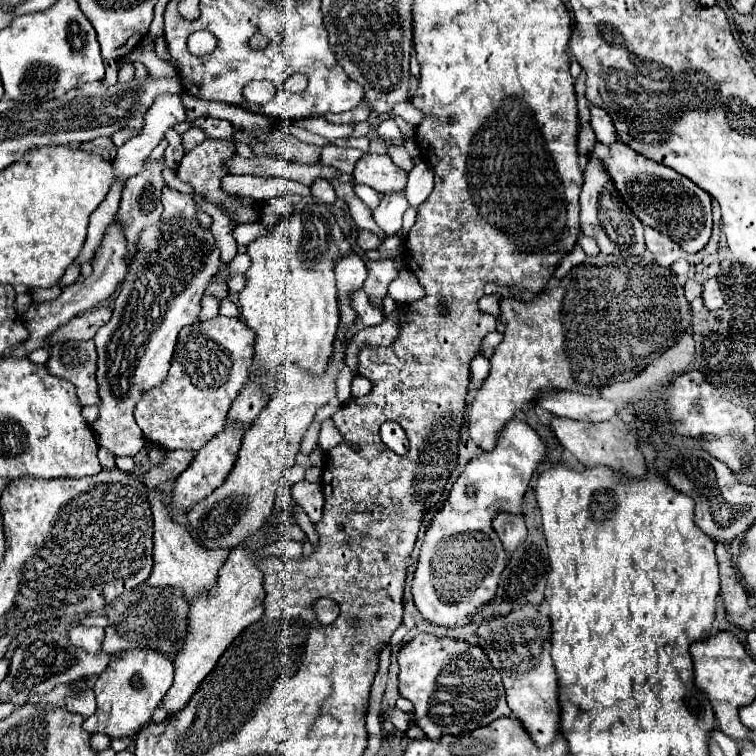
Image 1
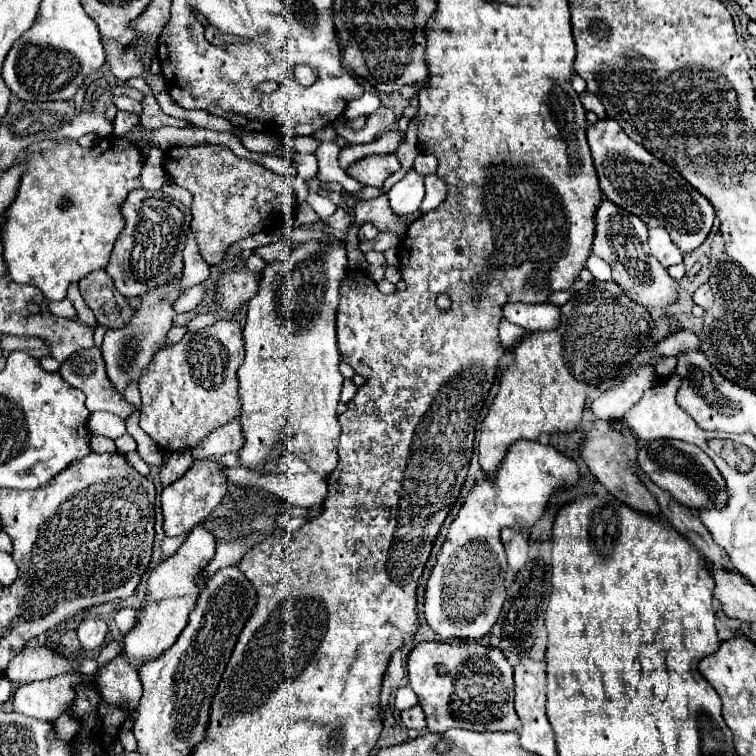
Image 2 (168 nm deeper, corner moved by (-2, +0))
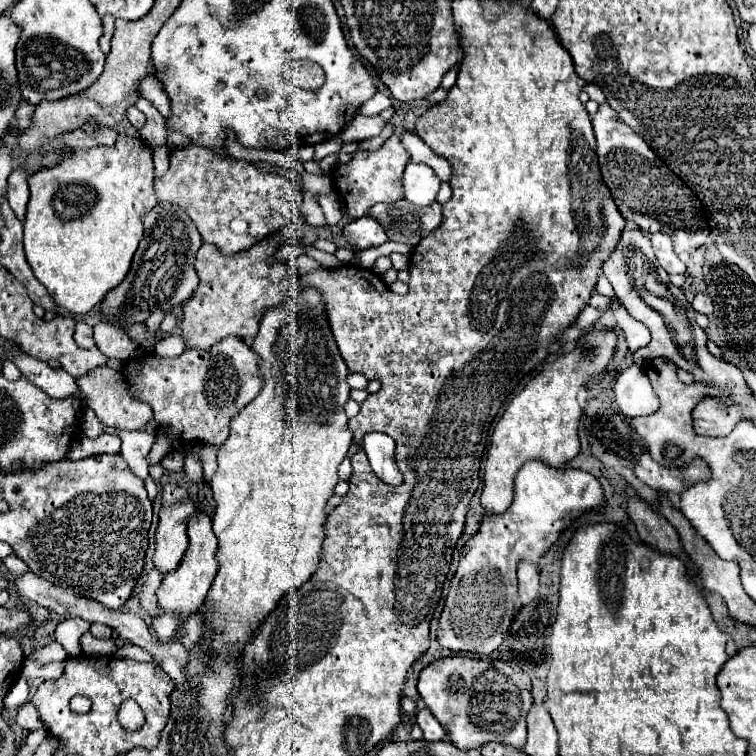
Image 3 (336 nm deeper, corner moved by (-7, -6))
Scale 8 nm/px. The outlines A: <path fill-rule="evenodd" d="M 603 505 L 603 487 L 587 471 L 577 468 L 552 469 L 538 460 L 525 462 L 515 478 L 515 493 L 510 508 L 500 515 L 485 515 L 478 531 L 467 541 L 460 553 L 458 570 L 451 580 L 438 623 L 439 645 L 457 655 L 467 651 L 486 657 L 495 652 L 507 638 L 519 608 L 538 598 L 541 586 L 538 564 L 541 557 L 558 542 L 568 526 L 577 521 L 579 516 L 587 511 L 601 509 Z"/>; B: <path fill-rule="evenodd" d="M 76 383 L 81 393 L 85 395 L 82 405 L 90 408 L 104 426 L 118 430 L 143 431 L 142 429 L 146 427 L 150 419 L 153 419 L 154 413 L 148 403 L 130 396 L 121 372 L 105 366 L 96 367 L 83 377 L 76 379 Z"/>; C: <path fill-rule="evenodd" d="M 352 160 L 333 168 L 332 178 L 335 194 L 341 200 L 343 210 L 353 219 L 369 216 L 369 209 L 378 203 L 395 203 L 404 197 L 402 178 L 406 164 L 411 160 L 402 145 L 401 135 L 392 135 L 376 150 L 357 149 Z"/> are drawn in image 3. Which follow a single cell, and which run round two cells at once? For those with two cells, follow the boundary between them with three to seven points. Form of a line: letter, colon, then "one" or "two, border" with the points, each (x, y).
A: two, border (537, 565), (523, 560), (516, 569), (518, 585), (517, 603), (520, 606)
B: one
C: one

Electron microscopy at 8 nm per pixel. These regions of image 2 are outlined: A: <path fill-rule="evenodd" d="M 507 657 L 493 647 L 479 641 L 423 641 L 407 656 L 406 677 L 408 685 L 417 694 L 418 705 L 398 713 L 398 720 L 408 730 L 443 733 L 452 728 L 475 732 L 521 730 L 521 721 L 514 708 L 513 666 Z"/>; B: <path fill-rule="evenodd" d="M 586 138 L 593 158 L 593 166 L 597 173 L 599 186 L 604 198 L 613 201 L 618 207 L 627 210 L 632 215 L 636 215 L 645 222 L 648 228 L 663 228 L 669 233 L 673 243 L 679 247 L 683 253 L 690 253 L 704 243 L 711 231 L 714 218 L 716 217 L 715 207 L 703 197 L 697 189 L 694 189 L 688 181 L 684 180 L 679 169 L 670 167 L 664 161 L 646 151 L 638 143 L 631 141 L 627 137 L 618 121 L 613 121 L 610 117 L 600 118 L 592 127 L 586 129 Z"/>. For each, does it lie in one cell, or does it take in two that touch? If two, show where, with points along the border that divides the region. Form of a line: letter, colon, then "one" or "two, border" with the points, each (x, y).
A: two, border (418, 704), (424, 714), (426, 730)
B: one

